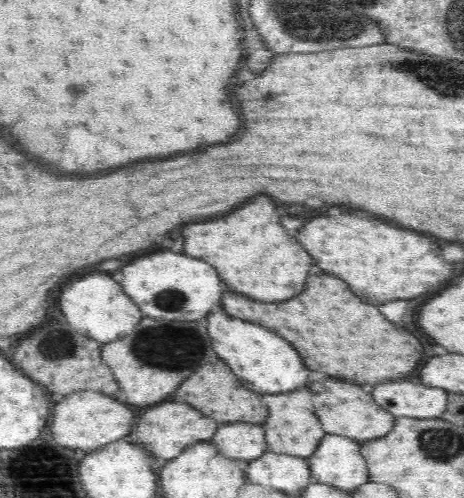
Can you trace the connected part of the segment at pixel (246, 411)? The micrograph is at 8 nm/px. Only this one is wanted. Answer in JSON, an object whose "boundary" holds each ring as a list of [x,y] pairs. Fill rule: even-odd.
{"boundary":[[[224,360],[206,364],[188,376],[188,380],[172,394],[172,400],[196,407],[196,410],[202,411],[218,424],[244,422],[262,426],[268,418],[264,395],[248,390],[242,385]]]}

